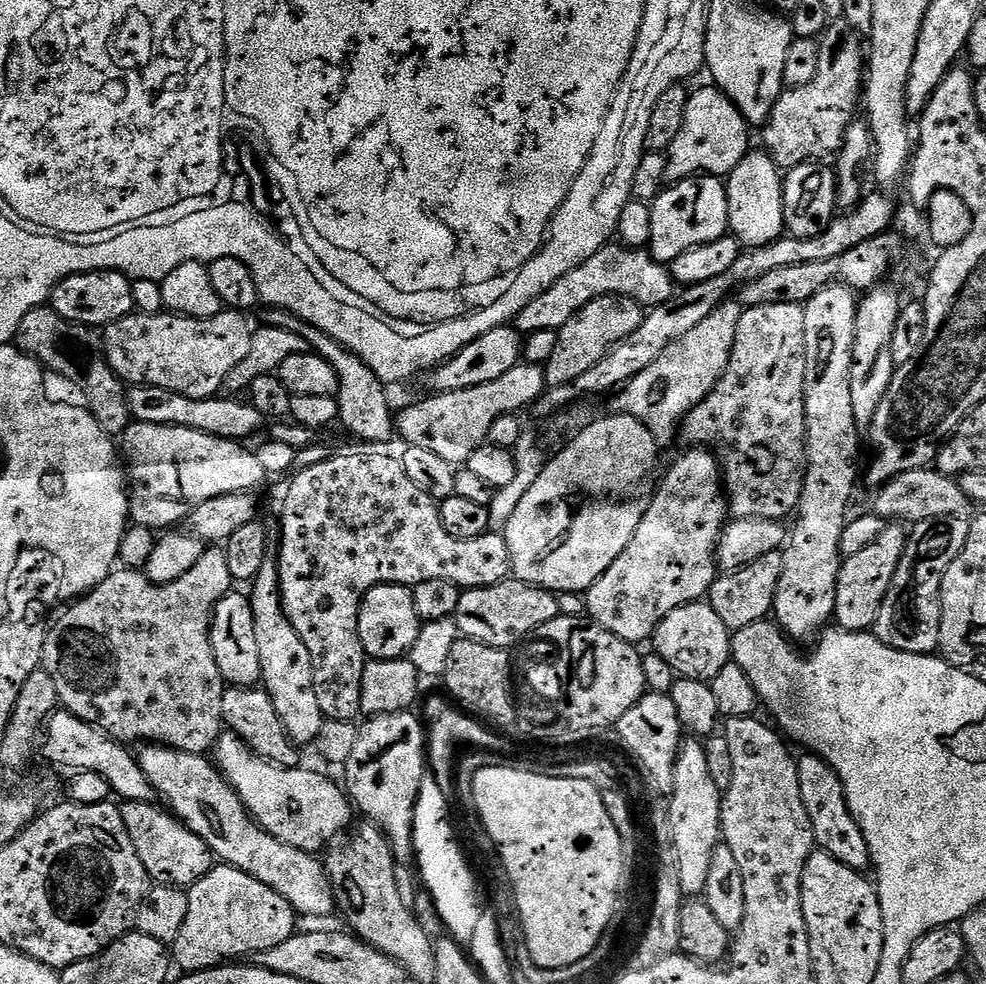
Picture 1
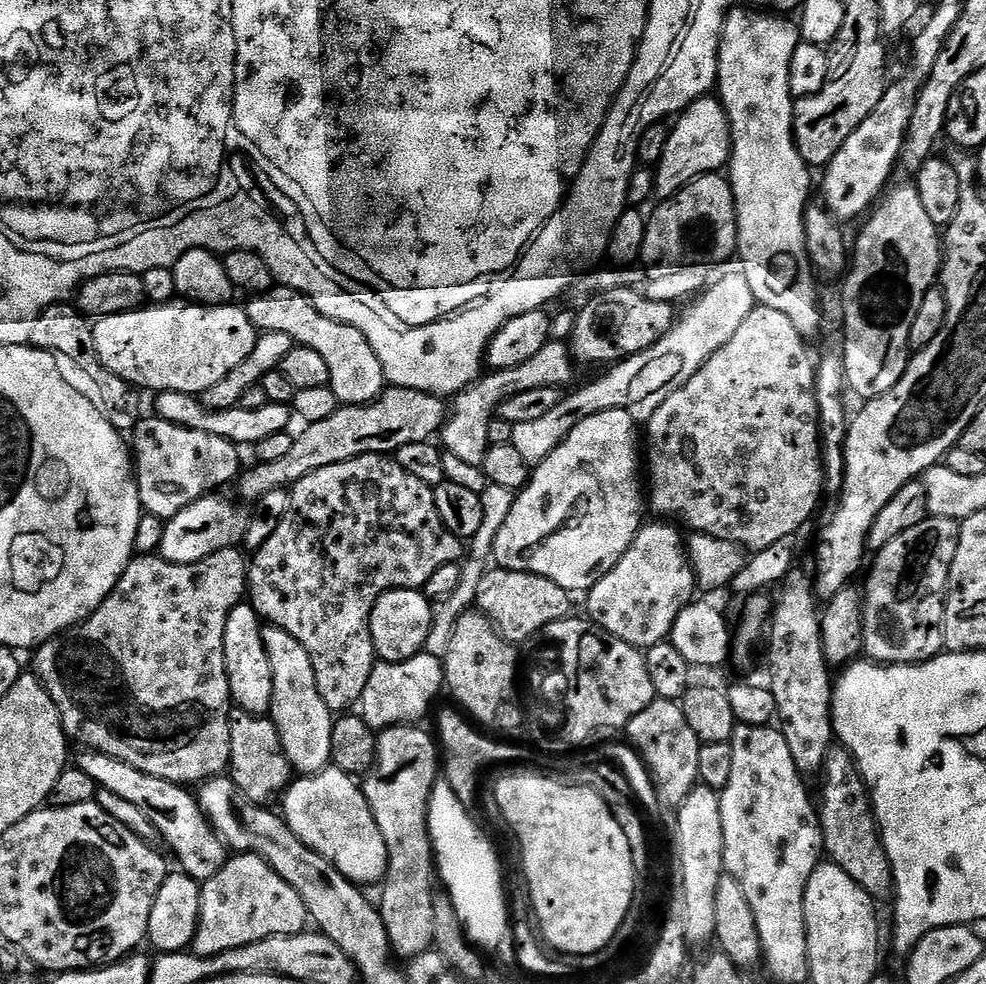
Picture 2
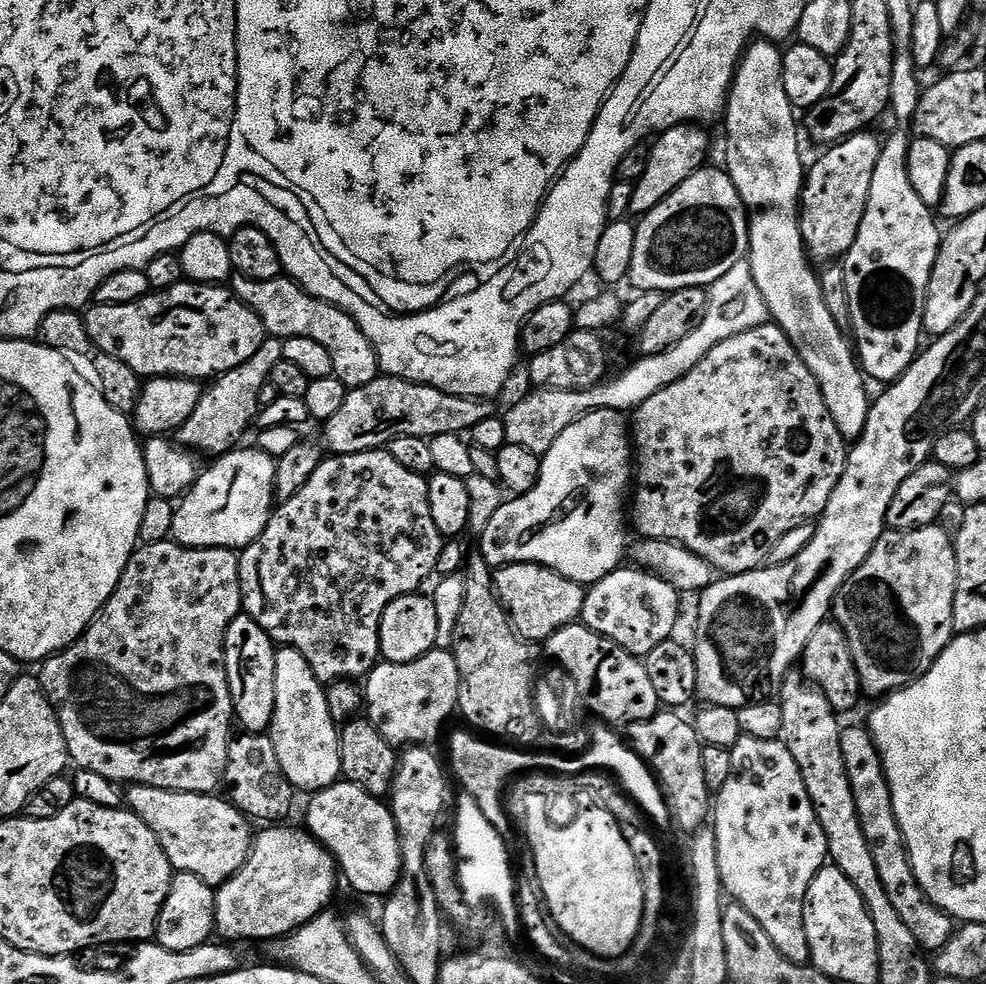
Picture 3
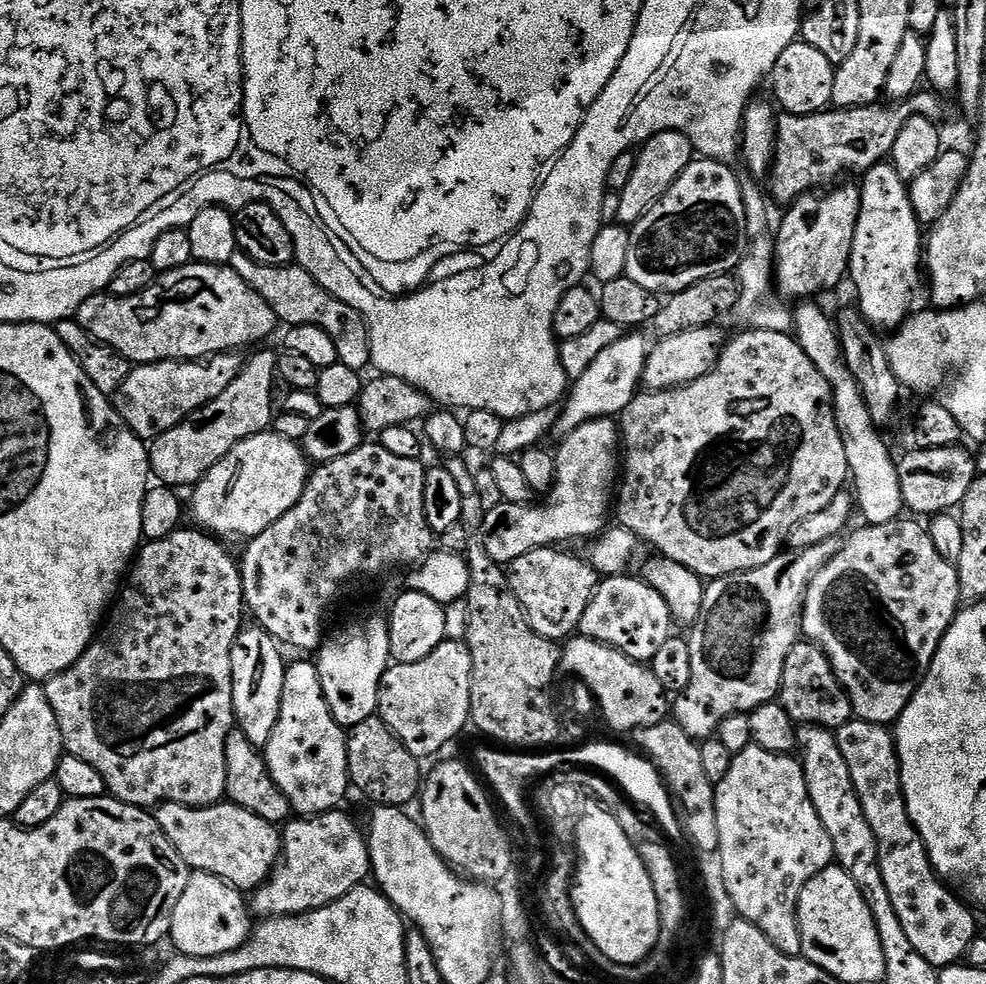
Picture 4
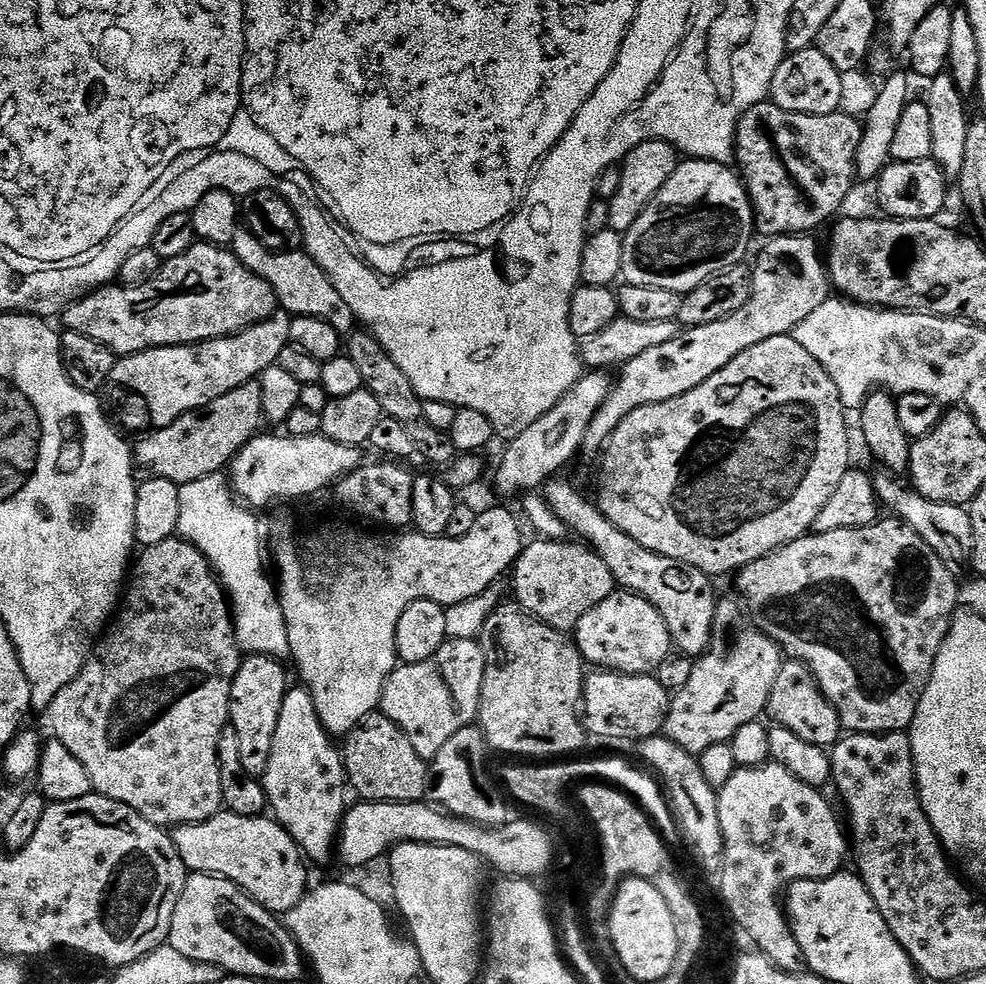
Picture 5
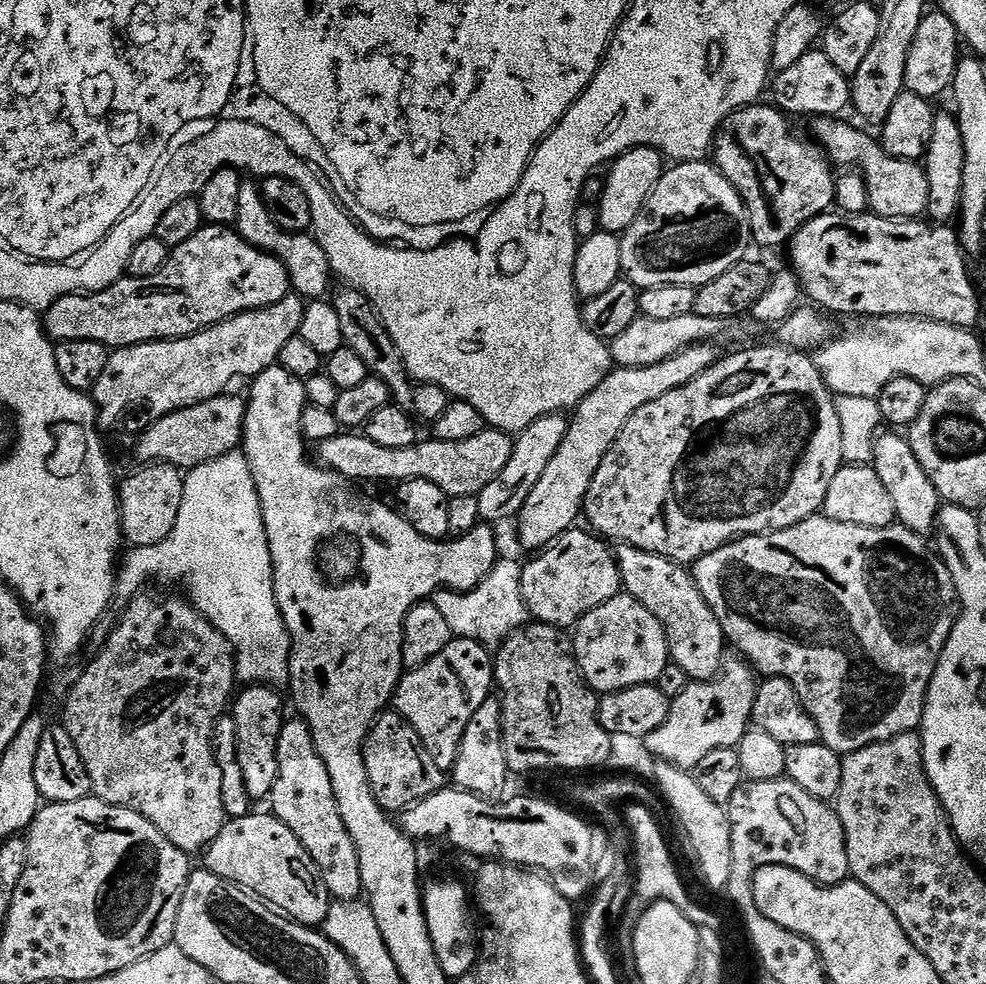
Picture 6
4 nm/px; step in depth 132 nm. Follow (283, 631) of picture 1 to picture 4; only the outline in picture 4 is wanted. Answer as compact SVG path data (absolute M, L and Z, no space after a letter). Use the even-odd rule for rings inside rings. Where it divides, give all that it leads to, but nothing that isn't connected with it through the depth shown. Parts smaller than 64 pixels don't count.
M296 658L284 669L282 706L274 734L262 749L270 776L290 802L297 817L321 816L341 807L340 799L350 792L348 778L348 738L334 718L322 694L322 682L315 663Z

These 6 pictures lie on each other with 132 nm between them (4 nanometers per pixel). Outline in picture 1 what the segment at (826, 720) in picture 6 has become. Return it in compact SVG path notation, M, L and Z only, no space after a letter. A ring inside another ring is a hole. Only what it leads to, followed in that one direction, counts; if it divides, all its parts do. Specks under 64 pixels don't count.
M962 516L926 518L912 524L898 570L890 582L886 602L878 610L874 634L886 646L899 652L916 652L920 656L935 653L940 646L940 591L942 578L966 546L969 521Z

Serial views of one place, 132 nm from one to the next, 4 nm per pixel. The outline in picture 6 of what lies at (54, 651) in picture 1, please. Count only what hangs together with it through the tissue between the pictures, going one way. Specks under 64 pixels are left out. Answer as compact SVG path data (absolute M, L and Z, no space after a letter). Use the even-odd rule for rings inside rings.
M141 595L127 605L128 613L121 618L120 625L113 630L108 645L85 666L84 673L77 678L76 685L69 690L68 701L64 704L62 726L66 734L70 734L74 746L78 746L78 754L82 754L86 774L92 783L92 792L99 800L105 800L107 804L114 806L134 809L138 814L142 814L142 818L149 820L167 840L174 842L178 850L189 854L195 852L200 854L210 846L210 842L214 842L214 838L218 838L218 834L222 834L224 825L229 819L222 806L222 770L218 770L216 755L212 753L212 733L215 732L220 717L229 711L230 701L238 688L236 651L233 650L232 643L187 599L167 600L164 596L148 595Z

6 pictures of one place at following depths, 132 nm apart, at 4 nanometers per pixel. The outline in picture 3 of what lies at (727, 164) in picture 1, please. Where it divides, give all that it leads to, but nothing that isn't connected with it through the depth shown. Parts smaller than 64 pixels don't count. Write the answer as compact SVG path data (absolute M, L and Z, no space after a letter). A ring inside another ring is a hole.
M699 123L679 124L673 128L667 128L665 132L659 133L655 137L654 143L650 147L650 162L646 166L646 174L634 184L634 198L630 198L630 213L633 217L645 216L658 202L662 202L686 178L693 176L695 172L705 167L708 156L708 136L703 132Z

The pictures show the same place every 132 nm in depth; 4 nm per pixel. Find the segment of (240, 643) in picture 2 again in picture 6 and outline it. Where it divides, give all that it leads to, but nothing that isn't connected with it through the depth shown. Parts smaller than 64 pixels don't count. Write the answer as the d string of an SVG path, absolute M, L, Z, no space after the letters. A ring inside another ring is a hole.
M253 684L245 687L243 691L235 697L230 708L232 721L238 730L238 763L242 766L246 794L250 794L254 802L267 801L278 778L278 738L286 723L284 704L276 693L279 691L272 686Z

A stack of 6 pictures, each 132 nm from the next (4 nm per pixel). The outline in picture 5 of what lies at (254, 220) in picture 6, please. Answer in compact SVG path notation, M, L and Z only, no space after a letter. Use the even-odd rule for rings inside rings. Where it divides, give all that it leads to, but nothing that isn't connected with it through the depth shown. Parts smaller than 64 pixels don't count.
M243 226L237 227L230 250L236 255L238 262L242 262L242 266L246 266L246 270L258 274L258 278L262 278L262 282L270 282L276 295L277 305L289 316L322 318L322 322L330 322L330 326L334 326L334 330L338 330L341 338L347 337L357 327L358 321L352 315L350 306L346 306L342 294L338 294L338 290L334 290L334 282L330 282L330 278L322 270L322 266L318 266L318 262L314 262L314 258L310 258L307 252L303 250L298 252L270 250L266 246L262 246L262 242L258 242L258 238L254 238L254 234L250 234L250 230Z

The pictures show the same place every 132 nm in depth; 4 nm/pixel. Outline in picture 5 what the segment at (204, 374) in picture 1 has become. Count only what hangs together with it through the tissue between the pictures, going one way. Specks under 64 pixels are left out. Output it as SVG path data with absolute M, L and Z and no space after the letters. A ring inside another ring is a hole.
M196 242L180 257L163 261L160 273L150 282L137 288L105 286L93 290L68 305L62 313L62 319L67 331L86 334L86 338L102 342L102 346L121 357L132 356L135 352L145 352L151 348L200 344L203 340L233 336L235 332L270 318L277 311L276 295L270 282L262 282L258 274L246 270L246 266L242 266L242 262L238 262L236 255L227 247Z

